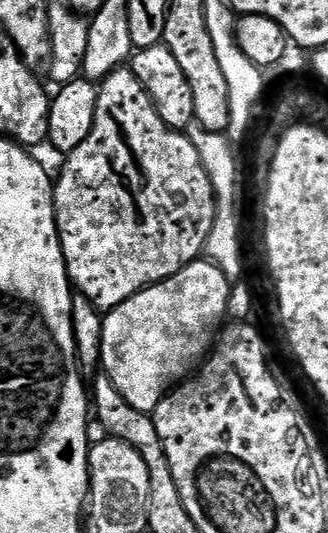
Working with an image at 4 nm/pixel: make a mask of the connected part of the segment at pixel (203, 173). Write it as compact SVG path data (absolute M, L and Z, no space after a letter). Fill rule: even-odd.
M122 66L114 70L110 76L106 76L100 81L97 90L97 105L95 106L95 126L91 134L87 134L87 142L79 146L74 152L68 153L65 169L61 172L61 177L56 177L53 190L53 209L57 215L57 233L61 239L61 249L63 258L67 266L69 283L80 295L93 303L99 310L118 308L127 298L134 296L136 292L142 292L145 288L150 288L152 284L157 284L160 280L166 280L174 276L180 268L186 268L193 260L198 259L206 251L211 234L211 226L215 222L217 213L217 199L211 186L211 178L207 170L203 170L203 162L199 158L199 150L187 139L184 131L169 128L159 118L147 90L143 90L143 82L135 78L132 67Z

